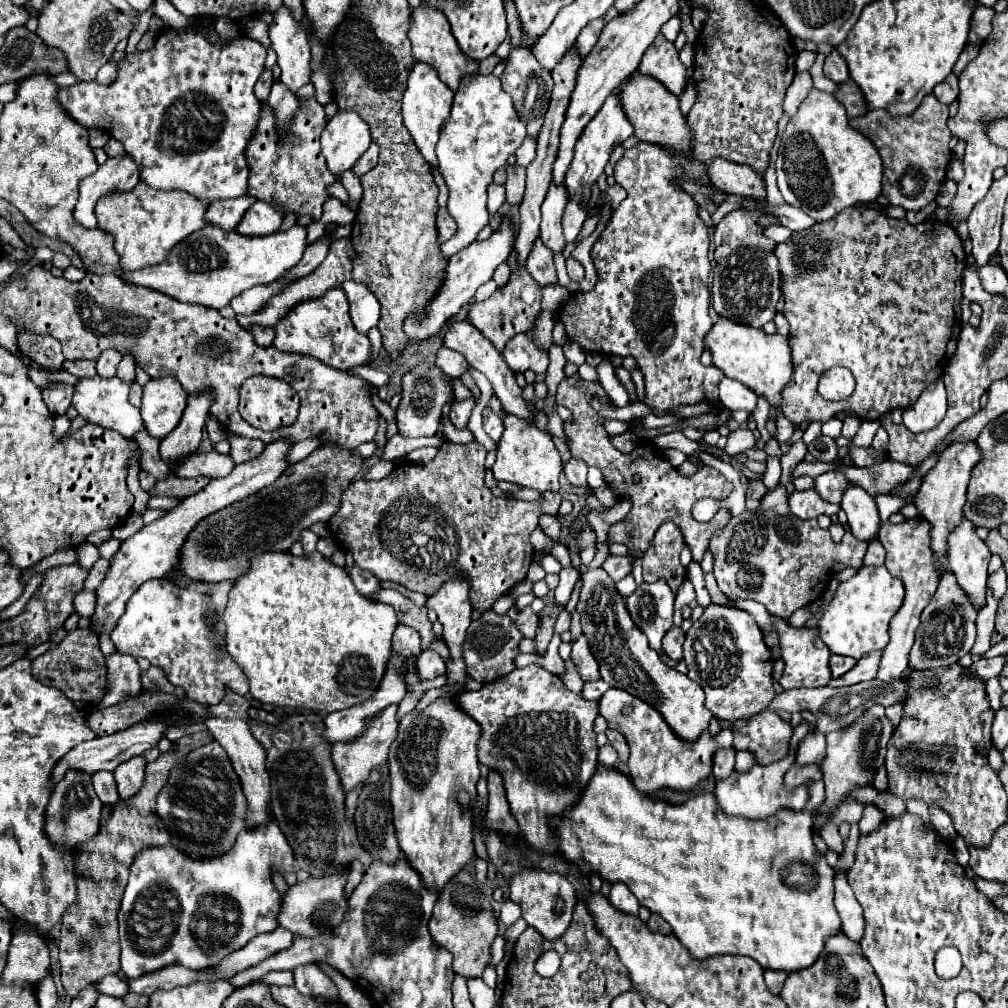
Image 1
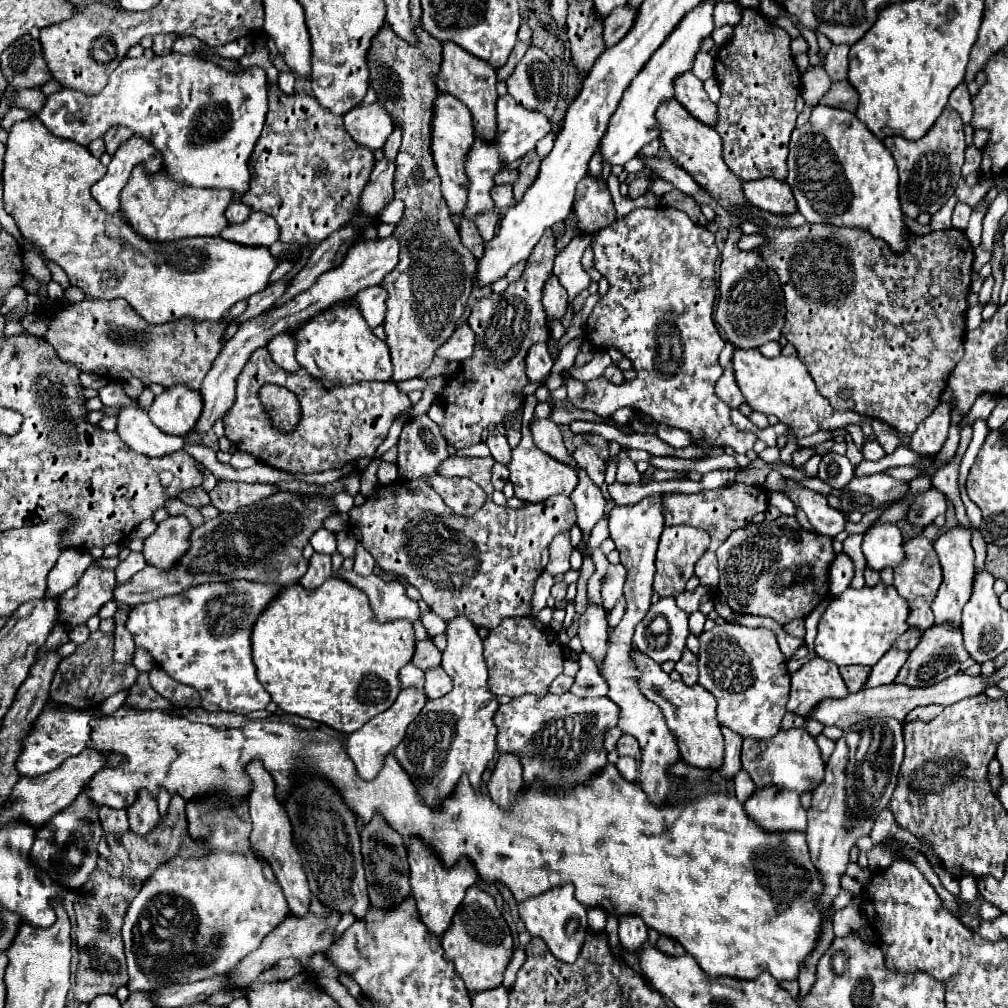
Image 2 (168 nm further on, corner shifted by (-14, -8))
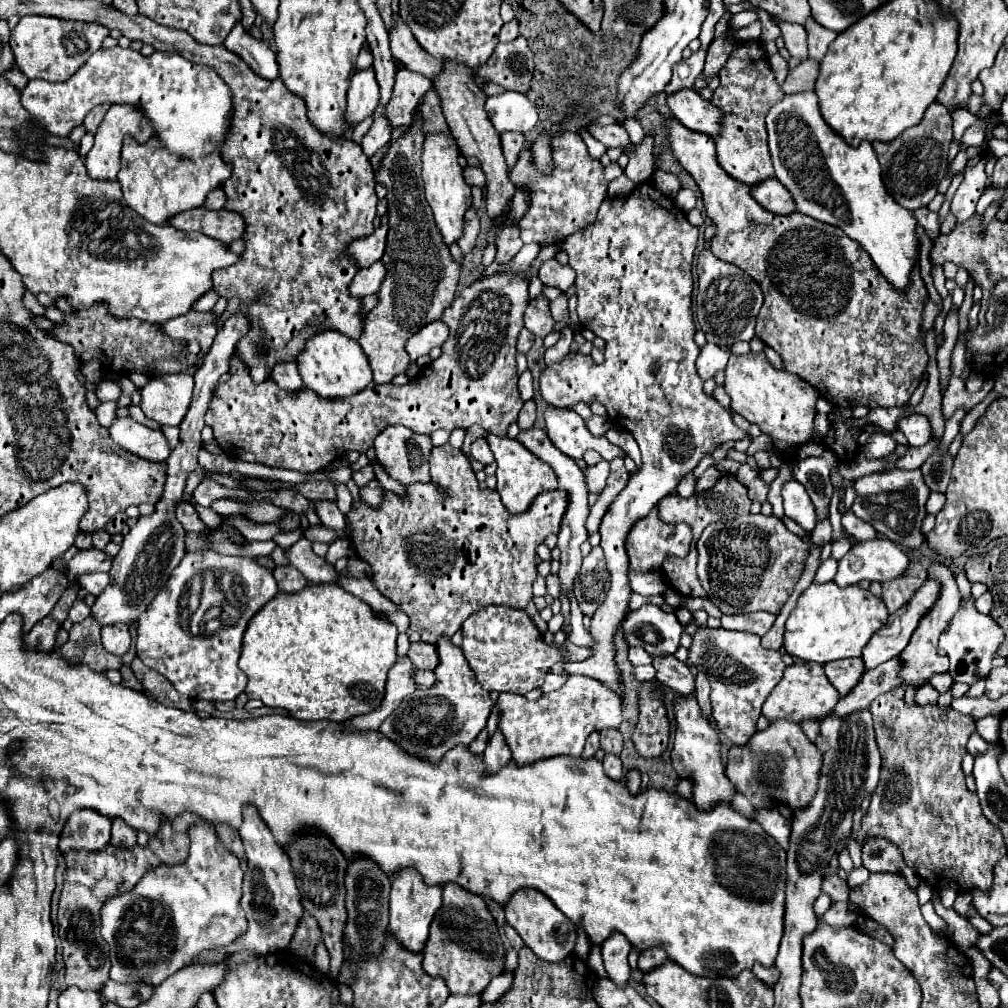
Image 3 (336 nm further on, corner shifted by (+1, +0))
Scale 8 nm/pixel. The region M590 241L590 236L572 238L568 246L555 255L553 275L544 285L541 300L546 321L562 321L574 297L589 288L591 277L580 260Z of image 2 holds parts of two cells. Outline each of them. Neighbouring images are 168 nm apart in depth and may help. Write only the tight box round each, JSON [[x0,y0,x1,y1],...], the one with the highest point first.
[[553,236,591,302],[541,275,570,321]]

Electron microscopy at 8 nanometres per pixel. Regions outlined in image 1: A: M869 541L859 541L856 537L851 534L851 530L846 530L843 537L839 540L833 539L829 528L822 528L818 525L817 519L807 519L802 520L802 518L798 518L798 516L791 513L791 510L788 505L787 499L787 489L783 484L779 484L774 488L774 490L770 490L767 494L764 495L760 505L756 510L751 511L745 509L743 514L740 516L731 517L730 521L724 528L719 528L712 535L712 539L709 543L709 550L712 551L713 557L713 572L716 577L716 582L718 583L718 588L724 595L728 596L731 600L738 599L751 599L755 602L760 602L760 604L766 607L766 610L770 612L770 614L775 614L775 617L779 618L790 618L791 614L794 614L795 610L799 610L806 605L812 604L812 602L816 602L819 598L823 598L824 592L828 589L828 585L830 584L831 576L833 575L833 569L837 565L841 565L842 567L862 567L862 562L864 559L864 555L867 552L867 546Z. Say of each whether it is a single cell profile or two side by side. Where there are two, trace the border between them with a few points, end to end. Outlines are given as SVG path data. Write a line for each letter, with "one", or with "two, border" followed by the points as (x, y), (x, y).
A: one

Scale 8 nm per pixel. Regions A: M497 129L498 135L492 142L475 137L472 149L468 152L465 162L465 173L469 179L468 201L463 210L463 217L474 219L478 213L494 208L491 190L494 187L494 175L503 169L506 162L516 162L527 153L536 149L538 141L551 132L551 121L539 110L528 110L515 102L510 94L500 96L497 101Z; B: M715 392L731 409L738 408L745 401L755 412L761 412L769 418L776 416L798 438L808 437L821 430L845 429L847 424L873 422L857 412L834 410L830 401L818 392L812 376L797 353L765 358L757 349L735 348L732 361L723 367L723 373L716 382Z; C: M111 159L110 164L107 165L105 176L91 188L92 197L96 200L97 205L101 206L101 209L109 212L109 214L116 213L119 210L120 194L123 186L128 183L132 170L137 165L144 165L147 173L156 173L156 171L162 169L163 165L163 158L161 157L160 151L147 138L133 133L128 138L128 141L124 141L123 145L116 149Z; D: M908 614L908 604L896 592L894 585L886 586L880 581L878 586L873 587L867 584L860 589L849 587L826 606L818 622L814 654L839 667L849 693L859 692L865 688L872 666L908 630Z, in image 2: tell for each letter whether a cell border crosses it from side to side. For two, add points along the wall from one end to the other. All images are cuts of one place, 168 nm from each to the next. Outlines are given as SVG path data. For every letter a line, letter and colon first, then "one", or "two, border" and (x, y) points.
A: one
B: two, border (732, 361), (735, 380), (745, 400)
C: one
D: two, border (839, 667), (849, 664), (865, 664), (871, 667)

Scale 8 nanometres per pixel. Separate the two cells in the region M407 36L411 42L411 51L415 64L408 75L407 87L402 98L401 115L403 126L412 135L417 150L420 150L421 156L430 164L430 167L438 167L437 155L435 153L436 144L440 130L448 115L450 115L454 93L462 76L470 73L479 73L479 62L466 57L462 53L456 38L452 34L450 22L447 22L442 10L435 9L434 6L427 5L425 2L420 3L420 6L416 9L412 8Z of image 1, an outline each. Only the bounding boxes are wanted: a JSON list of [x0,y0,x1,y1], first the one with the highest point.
[[407,2,479,91],[401,61,454,168]]

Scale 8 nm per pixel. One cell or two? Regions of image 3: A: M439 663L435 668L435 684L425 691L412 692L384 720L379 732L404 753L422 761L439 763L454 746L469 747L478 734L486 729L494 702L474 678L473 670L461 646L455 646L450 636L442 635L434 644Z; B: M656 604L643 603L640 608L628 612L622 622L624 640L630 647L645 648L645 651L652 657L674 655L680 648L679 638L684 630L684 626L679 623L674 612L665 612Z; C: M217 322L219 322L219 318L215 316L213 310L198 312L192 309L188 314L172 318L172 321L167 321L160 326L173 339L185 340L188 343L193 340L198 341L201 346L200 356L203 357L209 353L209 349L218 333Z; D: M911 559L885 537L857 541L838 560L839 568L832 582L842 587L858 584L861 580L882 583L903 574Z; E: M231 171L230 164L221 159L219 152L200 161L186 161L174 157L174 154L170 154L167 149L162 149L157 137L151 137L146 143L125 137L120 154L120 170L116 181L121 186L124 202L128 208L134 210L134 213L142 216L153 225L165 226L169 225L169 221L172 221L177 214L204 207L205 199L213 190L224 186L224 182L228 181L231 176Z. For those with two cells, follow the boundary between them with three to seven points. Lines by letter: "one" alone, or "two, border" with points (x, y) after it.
A: one
B: one
C: one
D: one
E: one

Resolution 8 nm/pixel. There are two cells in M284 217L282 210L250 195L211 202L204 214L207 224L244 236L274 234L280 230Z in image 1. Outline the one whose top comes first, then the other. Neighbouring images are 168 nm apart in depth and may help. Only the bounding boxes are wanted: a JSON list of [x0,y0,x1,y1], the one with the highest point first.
[[204,195,257,232],[235,200,285,236]]

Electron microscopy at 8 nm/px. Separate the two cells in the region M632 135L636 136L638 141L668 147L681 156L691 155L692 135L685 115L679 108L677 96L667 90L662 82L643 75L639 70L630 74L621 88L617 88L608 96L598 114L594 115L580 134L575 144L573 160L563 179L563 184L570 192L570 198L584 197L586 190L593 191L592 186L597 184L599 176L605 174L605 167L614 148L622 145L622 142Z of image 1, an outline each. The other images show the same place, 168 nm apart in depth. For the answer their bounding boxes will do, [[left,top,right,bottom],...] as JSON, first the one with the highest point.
[[618,70,691,156],[563,88,634,198]]

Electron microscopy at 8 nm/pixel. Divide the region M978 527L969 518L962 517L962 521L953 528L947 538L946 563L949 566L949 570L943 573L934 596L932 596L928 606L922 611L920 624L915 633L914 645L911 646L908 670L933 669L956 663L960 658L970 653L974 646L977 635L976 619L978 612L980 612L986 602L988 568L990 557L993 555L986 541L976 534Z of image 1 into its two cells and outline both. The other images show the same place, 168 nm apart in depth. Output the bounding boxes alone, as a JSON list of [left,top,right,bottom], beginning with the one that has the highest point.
[[946,517,993,608],[908,570,981,670]]

